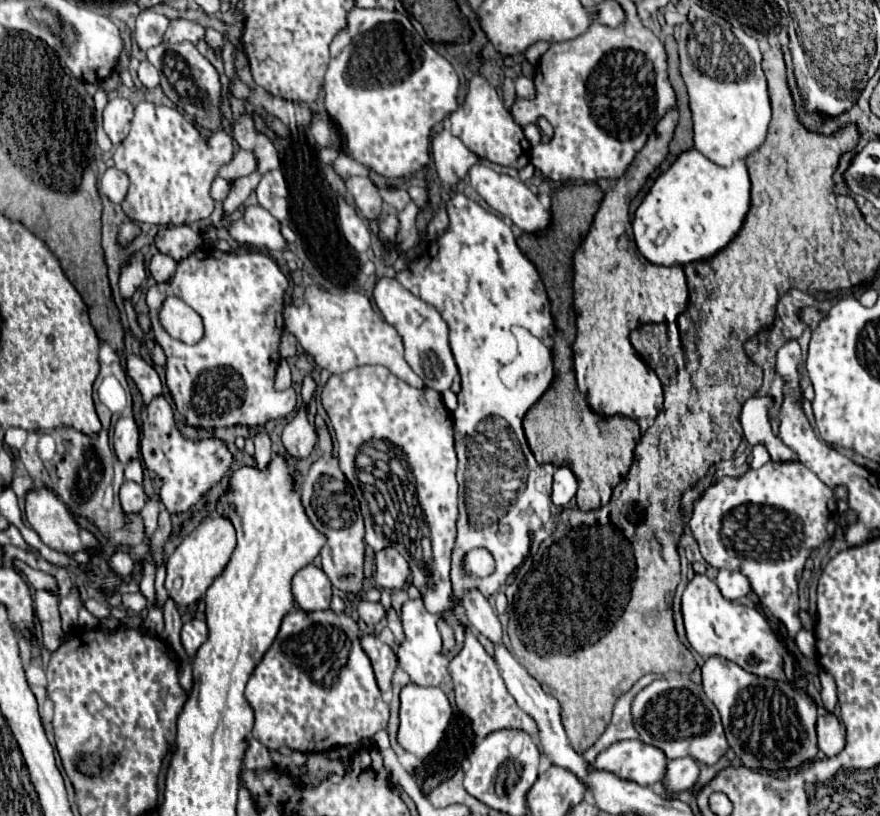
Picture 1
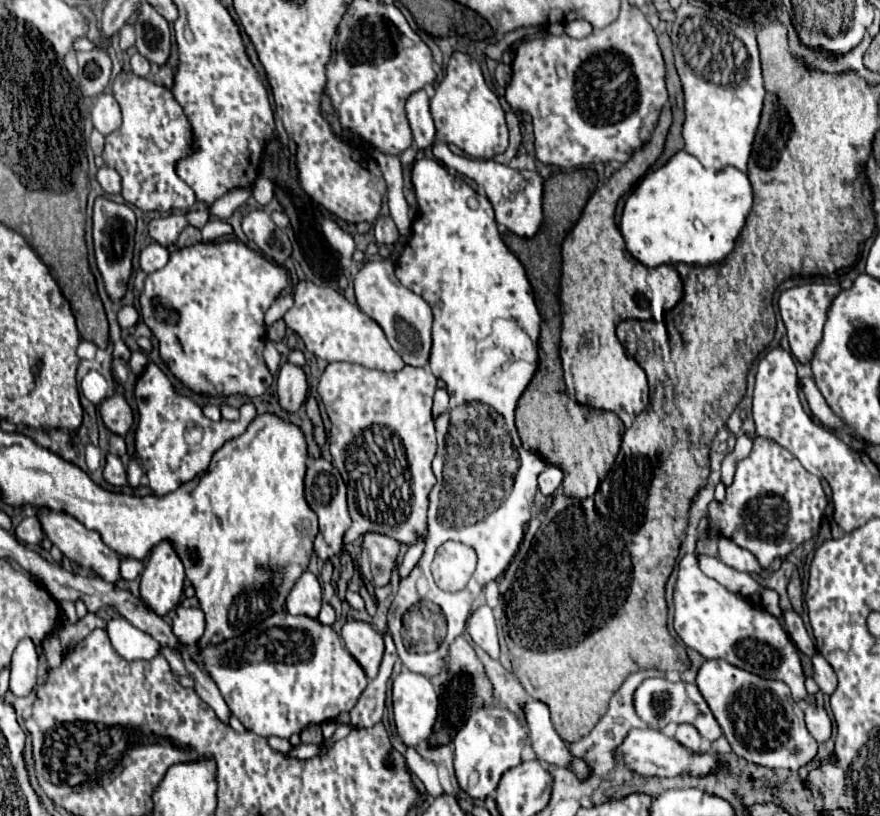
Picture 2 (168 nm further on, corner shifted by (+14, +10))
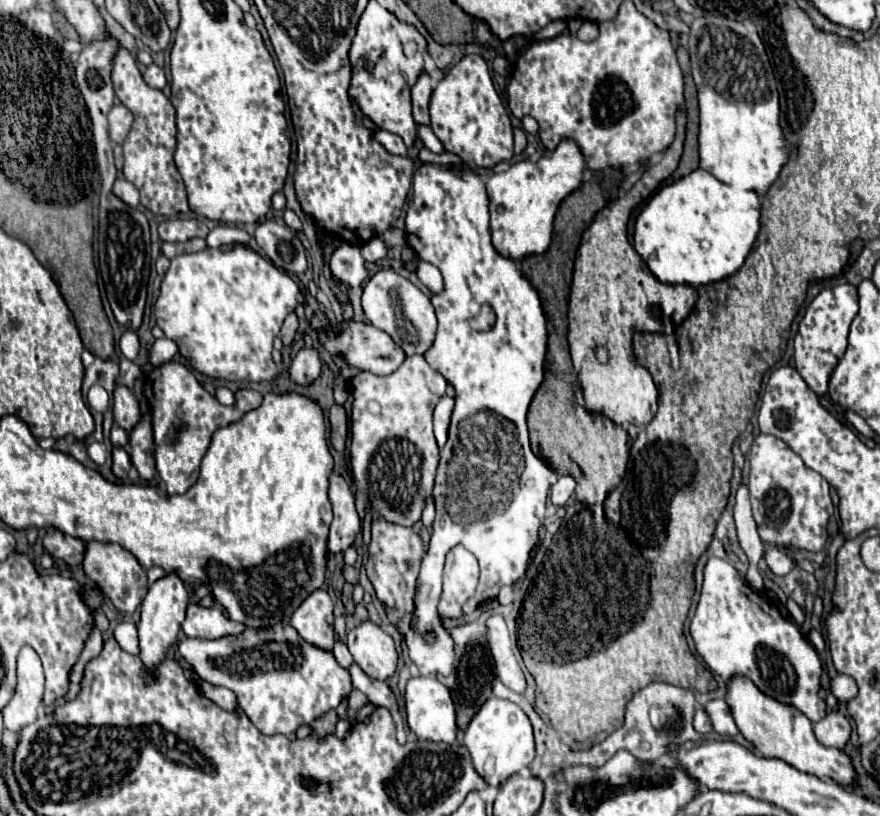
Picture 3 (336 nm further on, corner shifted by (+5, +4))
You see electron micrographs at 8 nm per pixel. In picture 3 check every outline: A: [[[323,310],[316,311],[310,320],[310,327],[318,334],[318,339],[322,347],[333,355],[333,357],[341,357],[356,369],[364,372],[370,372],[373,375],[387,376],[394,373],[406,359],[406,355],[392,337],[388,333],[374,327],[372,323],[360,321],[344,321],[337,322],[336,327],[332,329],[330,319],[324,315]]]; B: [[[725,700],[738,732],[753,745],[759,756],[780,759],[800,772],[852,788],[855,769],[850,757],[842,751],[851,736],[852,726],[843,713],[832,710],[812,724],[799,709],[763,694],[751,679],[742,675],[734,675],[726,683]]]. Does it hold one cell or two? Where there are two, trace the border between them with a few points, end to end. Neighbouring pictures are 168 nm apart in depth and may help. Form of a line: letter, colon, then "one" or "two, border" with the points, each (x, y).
A: one
B: two, border (813, 724), (813, 734), (823, 744), (834, 746), (841, 750)

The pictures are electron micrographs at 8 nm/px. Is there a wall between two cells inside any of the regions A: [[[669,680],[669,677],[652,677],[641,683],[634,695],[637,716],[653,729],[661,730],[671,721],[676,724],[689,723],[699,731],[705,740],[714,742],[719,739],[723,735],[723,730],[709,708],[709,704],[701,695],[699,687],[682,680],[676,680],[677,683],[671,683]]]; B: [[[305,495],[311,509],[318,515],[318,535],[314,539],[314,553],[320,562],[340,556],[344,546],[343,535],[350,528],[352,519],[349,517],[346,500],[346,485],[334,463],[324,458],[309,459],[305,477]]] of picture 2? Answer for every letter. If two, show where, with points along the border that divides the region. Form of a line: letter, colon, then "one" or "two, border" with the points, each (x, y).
A: one
B: one

